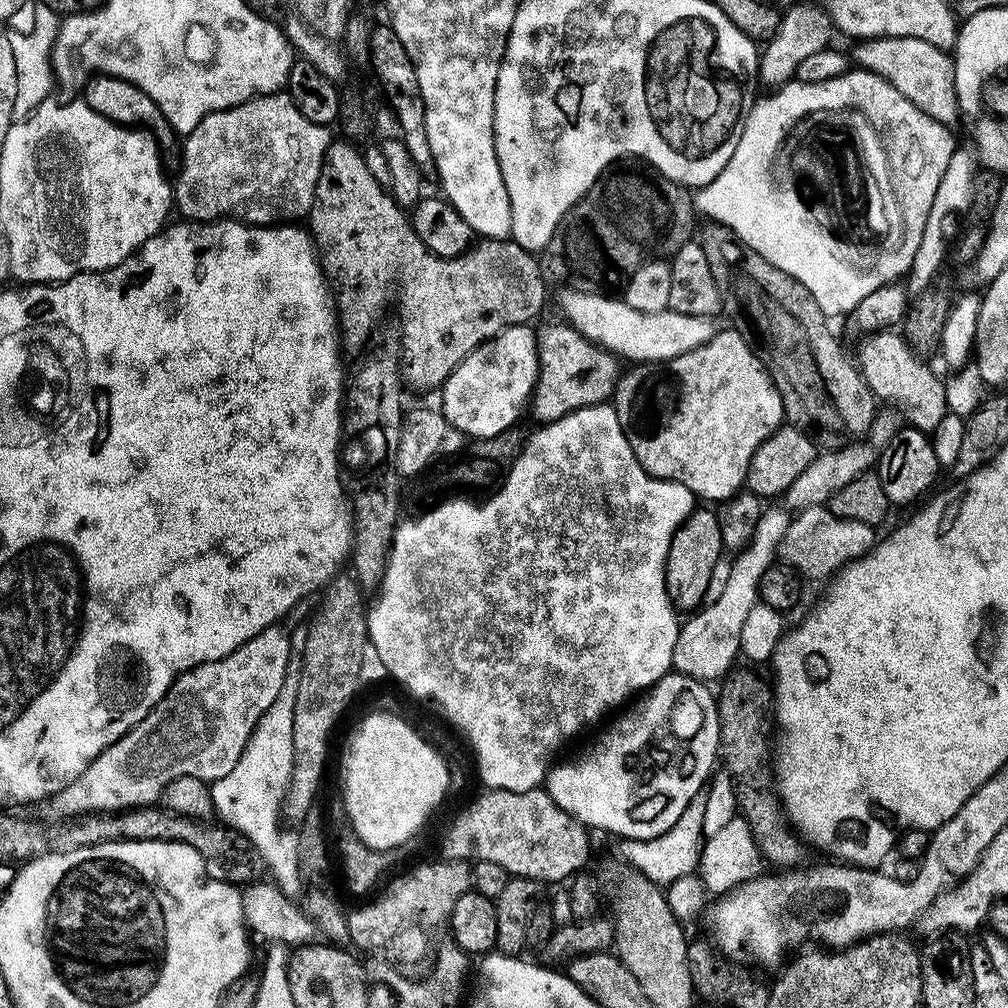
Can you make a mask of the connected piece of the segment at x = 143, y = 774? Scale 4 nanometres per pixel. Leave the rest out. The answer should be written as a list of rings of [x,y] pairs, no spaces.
[[[280,626],[259,632],[250,642],[238,646],[226,658],[197,664],[190,671],[182,673],[173,680],[164,695],[142,722],[138,722],[118,742],[114,742],[74,782],[70,782],[54,797],[56,812],[60,816],[79,818],[87,813],[119,812],[123,809],[144,808],[155,805],[163,797],[164,787],[174,778],[189,776],[199,780],[213,781],[230,774],[234,762],[242,754],[252,737],[256,723],[274,706],[278,690],[290,671],[288,659],[292,656],[292,640],[280,629]]]

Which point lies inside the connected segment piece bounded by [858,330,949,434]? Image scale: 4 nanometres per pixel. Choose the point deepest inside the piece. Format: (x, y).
(893, 370)

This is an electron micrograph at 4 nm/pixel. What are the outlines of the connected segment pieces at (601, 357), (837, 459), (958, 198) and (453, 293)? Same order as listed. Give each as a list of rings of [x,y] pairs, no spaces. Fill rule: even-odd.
[[[559,323],[544,324],[535,329],[538,378],[530,409],[532,408],[540,422],[558,420],[572,411],[582,410],[583,407],[611,401],[622,375],[621,361],[613,353],[588,340],[567,323]]]
[[[892,410],[877,411],[872,428],[866,437],[867,442],[857,442],[846,448],[821,451],[814,458],[814,462],[810,462],[810,466],[806,466],[806,470],[802,470],[802,474],[798,474],[798,479],[786,489],[782,497],[783,507],[788,510],[799,510],[819,504],[827,505],[828,499],[834,494],[838,494],[838,490],[842,490],[842,486],[846,486],[846,482],[854,482],[854,478],[869,471],[877,463],[878,450],[886,447],[898,431],[895,415],[897,416],[897,413]]]
[[[957,147],[950,158],[950,166],[946,174],[942,174],[942,182],[938,182],[938,191],[934,193],[934,202],[930,202],[930,214],[926,218],[926,228],[923,231],[922,242],[919,243],[918,252],[914,256],[912,268],[906,275],[906,287],[909,293],[915,294],[926,290],[933,285],[936,274],[944,264],[944,259],[950,256],[950,240],[948,244],[948,227],[952,219],[963,217],[972,205],[976,195],[976,181],[978,179],[978,157],[975,151]]]
[[[336,138],[326,150],[324,165],[318,174],[318,186],[314,190],[312,210],[306,220],[320,266],[334,289],[338,331],[345,345],[367,341],[373,335],[372,327],[380,311],[391,302],[392,295],[396,295],[396,308],[400,311],[398,337],[403,379],[407,383],[409,380],[416,388],[439,389],[448,381],[449,374],[478,346],[507,328],[533,323],[532,319],[544,308],[546,281],[541,261],[511,238],[477,239],[471,248],[454,258],[434,254],[418,238],[389,189],[370,174],[361,149],[353,146],[347,139]]]

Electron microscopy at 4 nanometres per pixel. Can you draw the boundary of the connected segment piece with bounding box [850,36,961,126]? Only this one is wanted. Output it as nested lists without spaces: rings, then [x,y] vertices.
[[[874,36],[861,39],[857,44],[860,45],[850,52],[850,56],[855,63],[856,60],[860,63],[857,65],[863,71],[890,82],[898,94],[906,94],[906,98],[910,98],[918,110],[930,114],[930,118],[949,126],[955,125],[956,116],[961,115],[956,101],[955,63],[945,49],[922,42],[920,38],[905,36]]]

